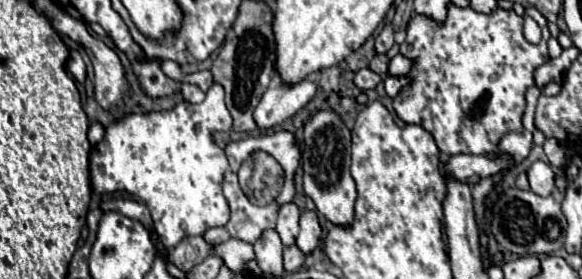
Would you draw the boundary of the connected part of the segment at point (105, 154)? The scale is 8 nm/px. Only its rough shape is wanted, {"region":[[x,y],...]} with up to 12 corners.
{"region":[[223,87],[131,113],[91,147],[95,195],[139,197],[171,249],[229,221]]}

